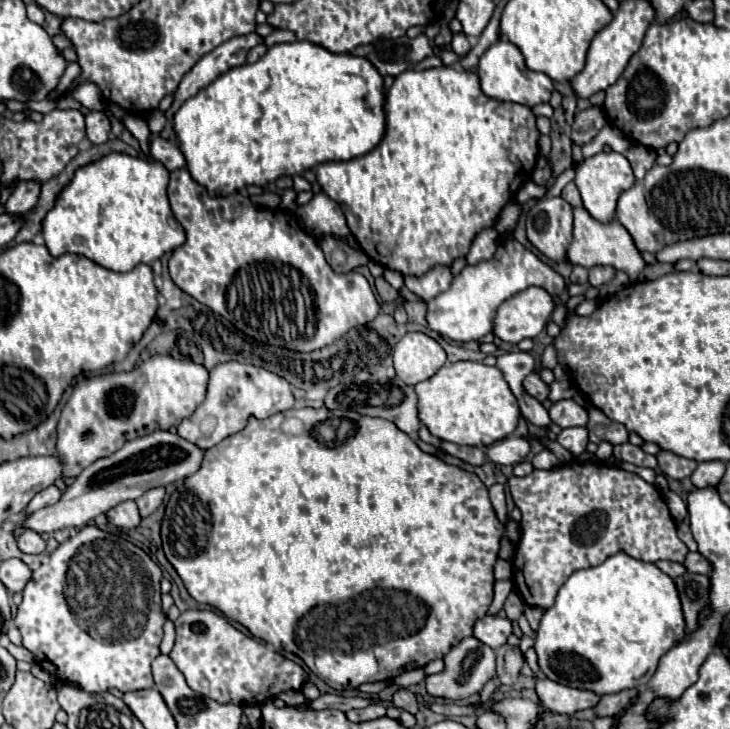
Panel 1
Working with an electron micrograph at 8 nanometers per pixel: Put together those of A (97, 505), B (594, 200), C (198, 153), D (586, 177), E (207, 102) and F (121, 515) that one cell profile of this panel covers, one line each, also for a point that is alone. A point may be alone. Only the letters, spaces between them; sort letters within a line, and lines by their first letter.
A
B D
C E
F

